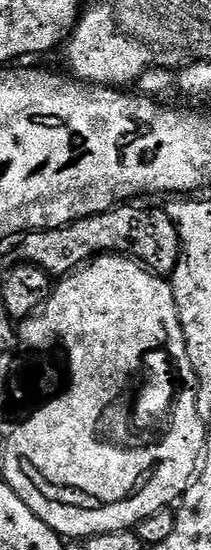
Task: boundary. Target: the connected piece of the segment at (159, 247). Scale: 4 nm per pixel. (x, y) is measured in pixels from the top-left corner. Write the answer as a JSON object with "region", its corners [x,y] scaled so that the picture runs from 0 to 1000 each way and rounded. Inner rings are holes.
{"region":[[[659,371],[555,373],[545,380],[270,416],[180,416],[109,425],[114,447],[95,453],[90,473],[199,485],[199,493],[256,507],[299,507],[327,496],[355,496],[379,484],[479,464],[621,467],[730,496],[806,500],[853,476],[863,458],[834,407],[773,378],[659,380],[645,373]]]}

